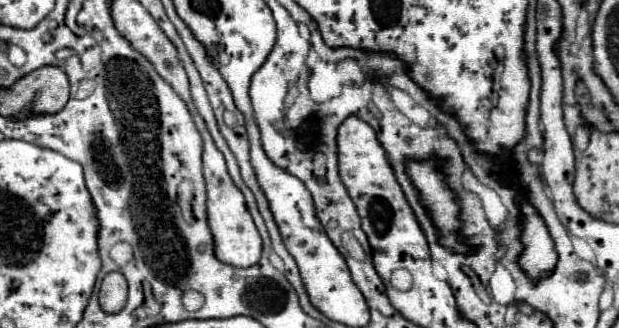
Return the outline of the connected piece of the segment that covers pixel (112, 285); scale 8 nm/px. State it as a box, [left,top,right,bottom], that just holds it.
[100,272,128,312]

